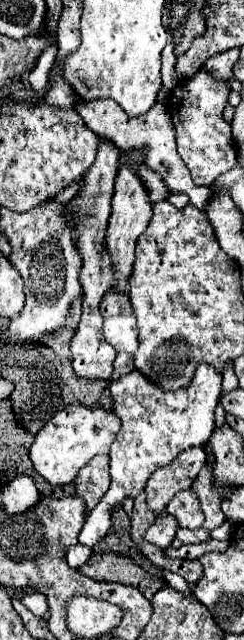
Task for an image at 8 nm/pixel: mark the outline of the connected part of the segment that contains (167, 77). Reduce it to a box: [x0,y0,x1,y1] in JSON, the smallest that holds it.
[161,42,178,90]

